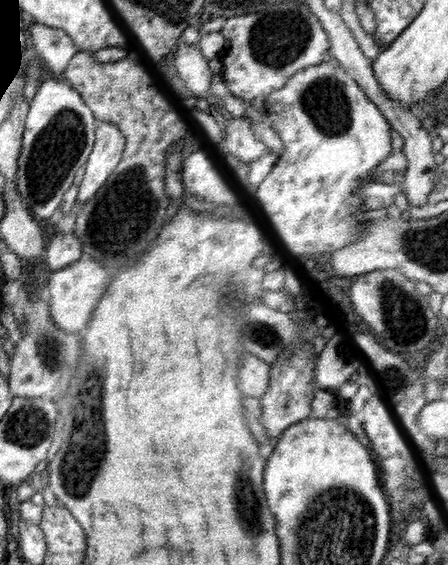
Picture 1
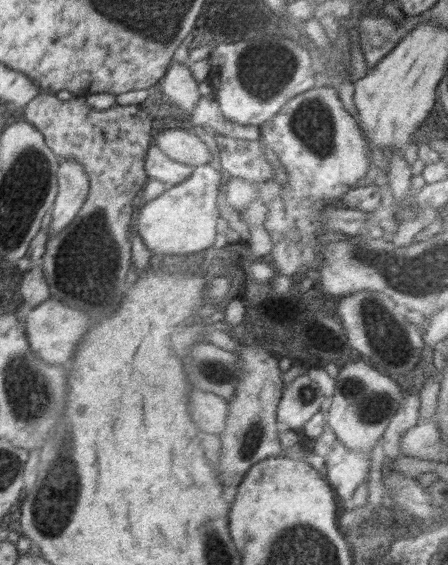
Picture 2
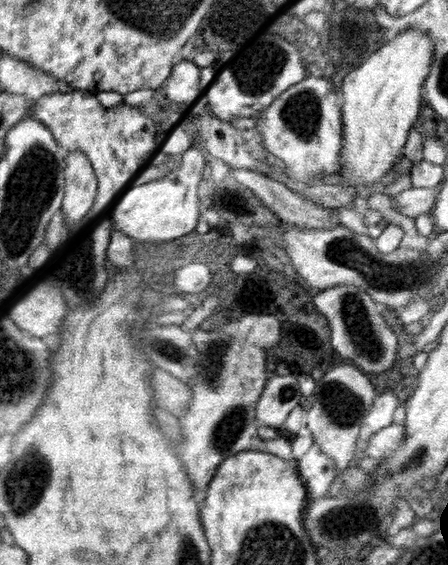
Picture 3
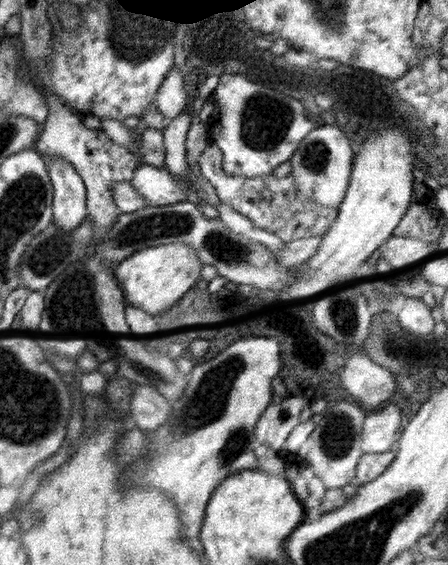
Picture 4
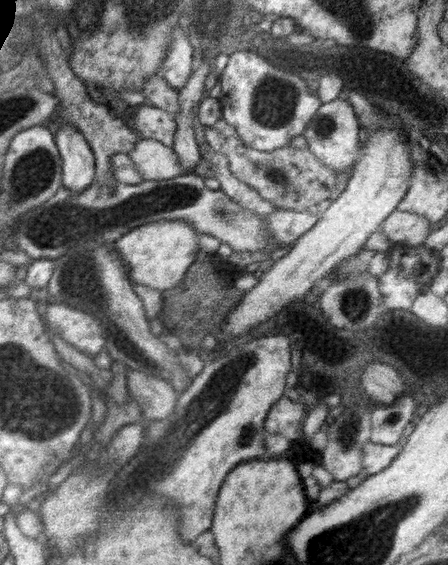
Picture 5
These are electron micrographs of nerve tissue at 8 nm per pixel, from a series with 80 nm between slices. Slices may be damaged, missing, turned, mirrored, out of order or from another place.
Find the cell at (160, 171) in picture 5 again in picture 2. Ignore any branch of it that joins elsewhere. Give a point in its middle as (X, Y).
(178, 145)

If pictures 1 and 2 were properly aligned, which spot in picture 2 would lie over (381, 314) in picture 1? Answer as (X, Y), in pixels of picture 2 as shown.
(368, 339)

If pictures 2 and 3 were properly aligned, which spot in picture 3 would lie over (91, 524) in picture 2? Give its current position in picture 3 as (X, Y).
(57, 507)

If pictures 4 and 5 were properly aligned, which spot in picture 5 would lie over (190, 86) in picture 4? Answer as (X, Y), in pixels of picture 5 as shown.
(196, 65)

